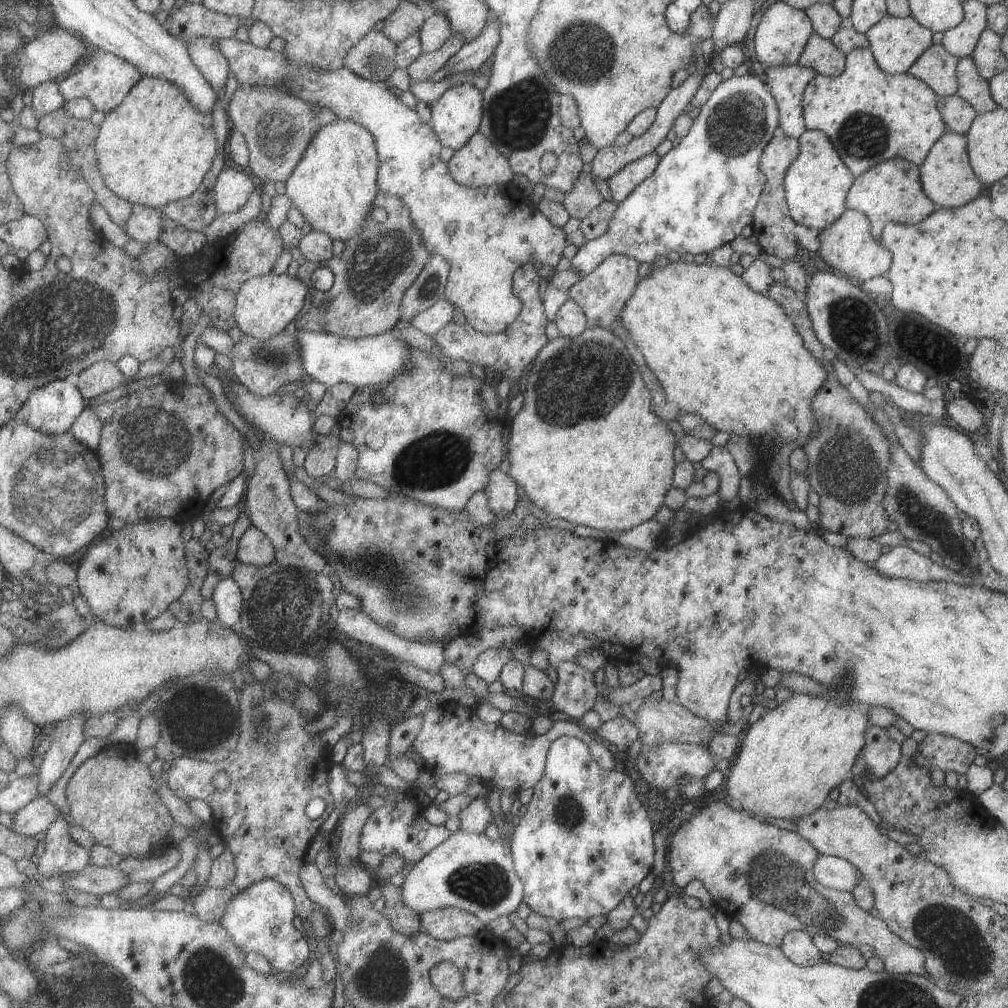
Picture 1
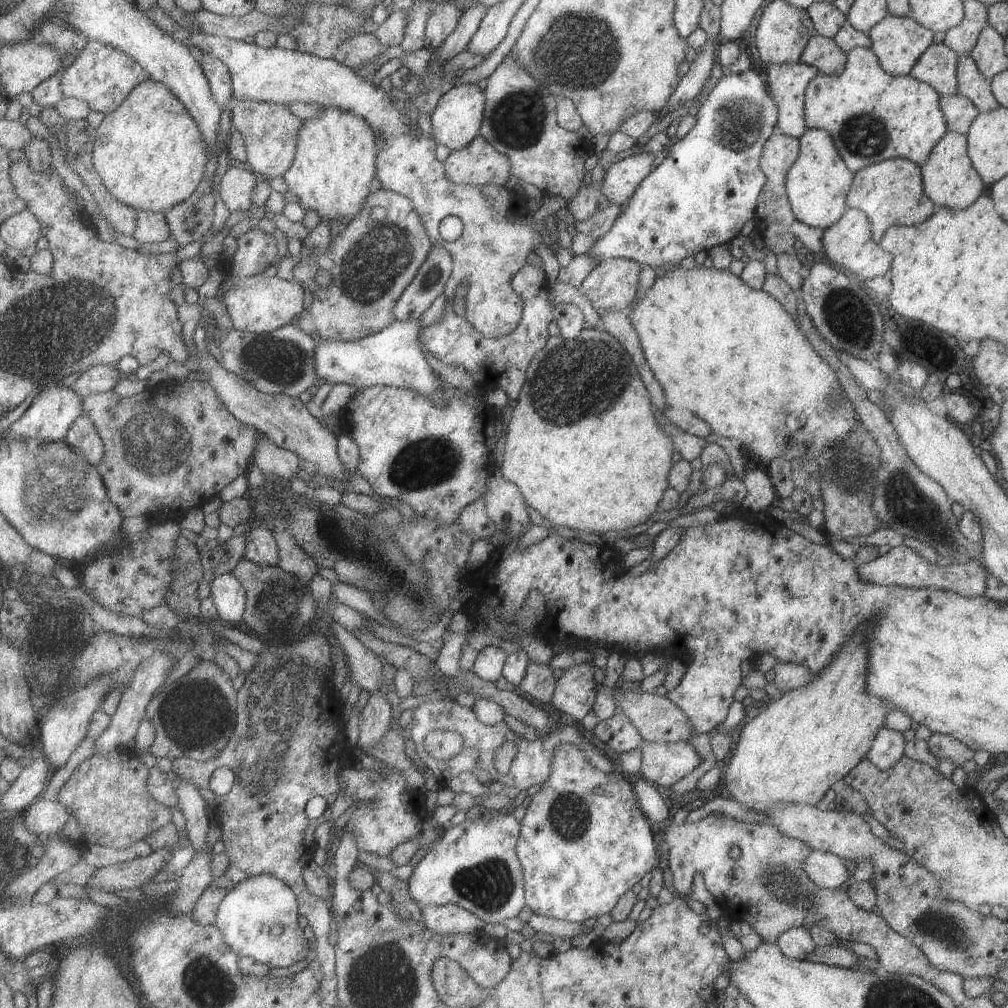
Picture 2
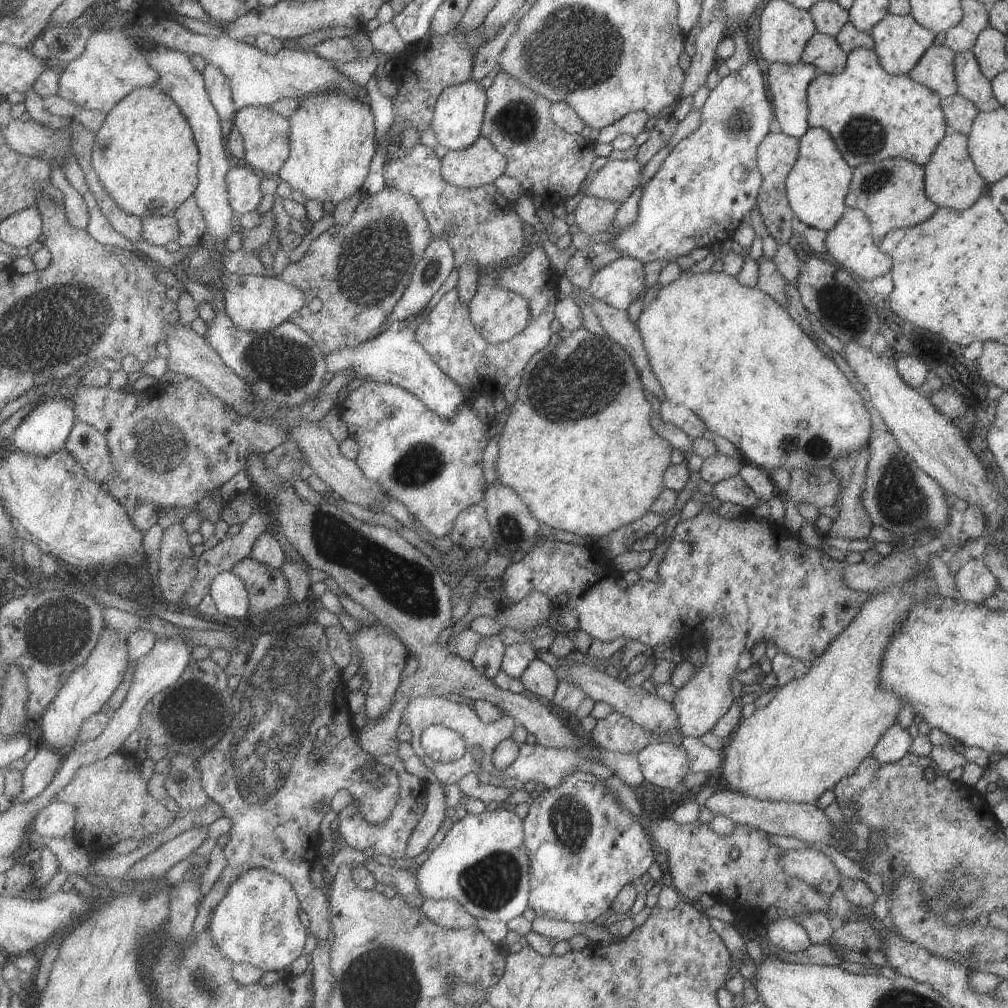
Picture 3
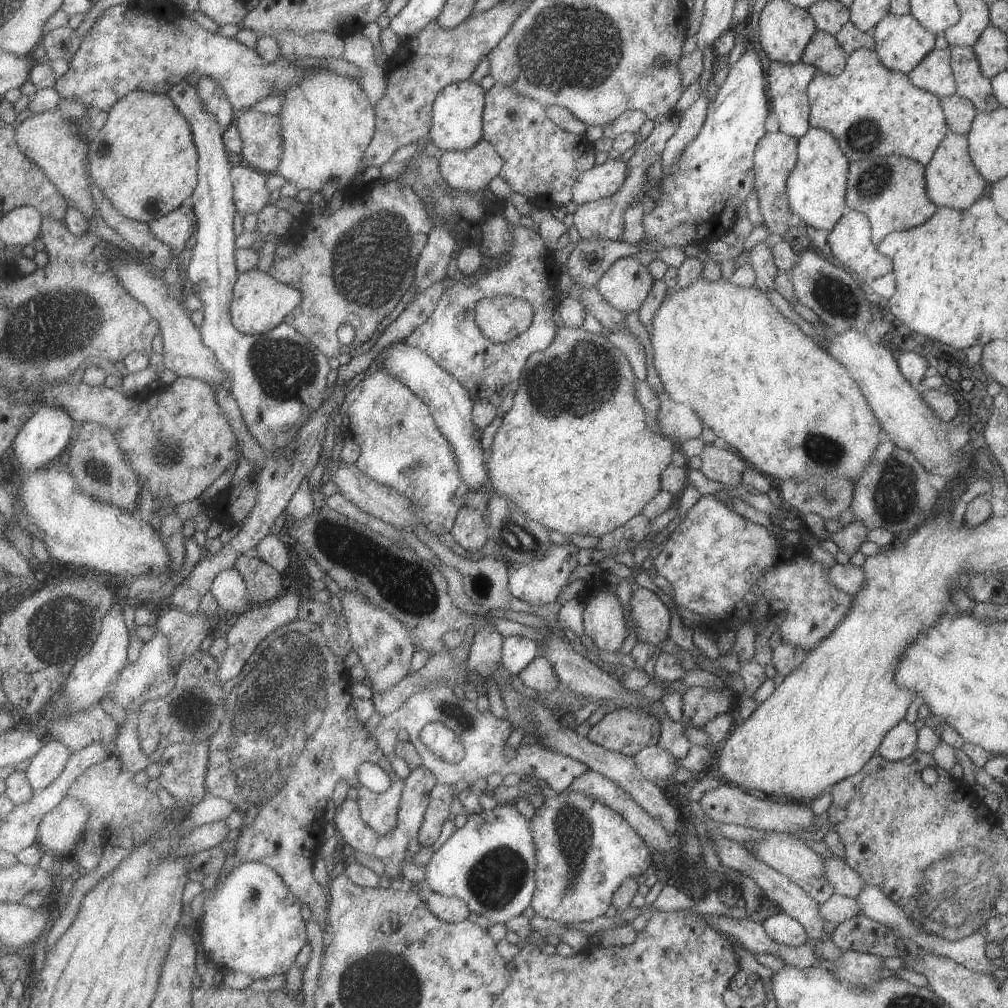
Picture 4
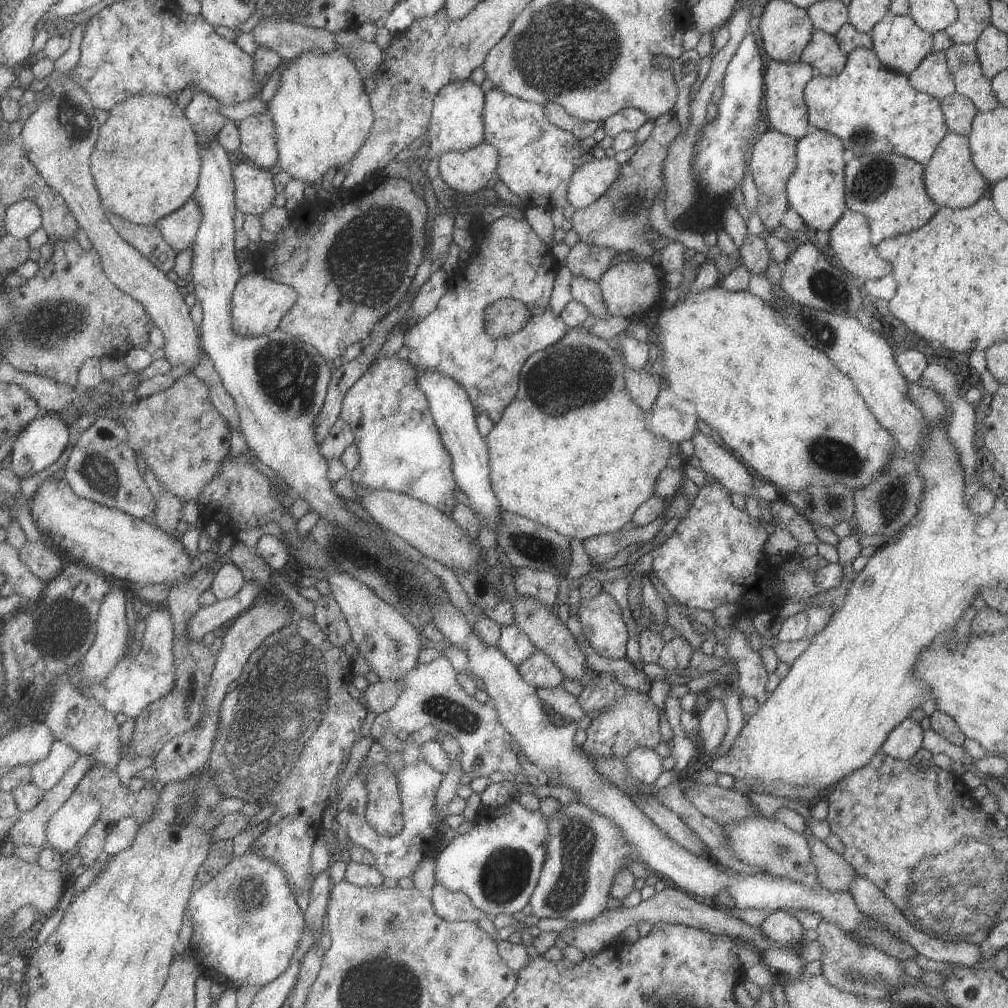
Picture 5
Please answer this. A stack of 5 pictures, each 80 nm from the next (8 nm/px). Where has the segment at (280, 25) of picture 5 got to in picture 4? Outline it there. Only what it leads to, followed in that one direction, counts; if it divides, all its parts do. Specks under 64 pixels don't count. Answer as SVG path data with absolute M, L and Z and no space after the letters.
M285 31L280 35L273 35L278 38L278 41L281 45L282 54L285 56L295 56L296 54L299 57L305 56L309 58L310 56L319 57L319 58L341 58L345 56L345 40L343 37L340 37L336 34L330 34L323 32L314 32L301 34L293 31Z

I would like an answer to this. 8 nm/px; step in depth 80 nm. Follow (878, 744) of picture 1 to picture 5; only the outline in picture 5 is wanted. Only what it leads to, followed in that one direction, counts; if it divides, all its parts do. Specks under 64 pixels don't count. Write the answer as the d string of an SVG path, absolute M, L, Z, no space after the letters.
M907 717L889 731L880 750L891 758L907 760L921 748L922 732L919 723Z

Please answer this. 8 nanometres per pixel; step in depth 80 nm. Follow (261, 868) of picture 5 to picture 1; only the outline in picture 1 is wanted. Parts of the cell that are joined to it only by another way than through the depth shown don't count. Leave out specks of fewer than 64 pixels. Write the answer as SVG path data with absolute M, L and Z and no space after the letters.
M265 879L233 897L221 922L242 952L261 954L271 967L291 975L299 973L303 964L312 960L311 951L314 951L314 942L306 936L305 930L295 928L295 915L296 899L292 892L276 880Z

